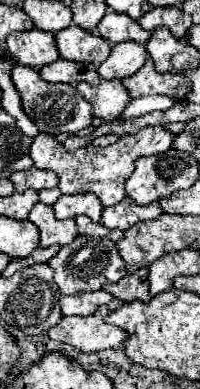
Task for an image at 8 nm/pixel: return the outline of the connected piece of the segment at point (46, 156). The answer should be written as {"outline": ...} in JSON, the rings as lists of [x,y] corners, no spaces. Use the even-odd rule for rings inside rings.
{"outline":[[[146,126],[146,130],[134,134],[134,136],[124,136],[116,144],[106,146],[106,148],[94,148],[92,144],[86,148],[78,148],[74,152],[66,152],[60,142],[56,142],[48,134],[38,134],[34,138],[34,144],[30,148],[30,156],[34,160],[34,166],[40,170],[52,170],[56,172],[60,184],[60,192],[64,194],[78,194],[78,192],[92,192],[98,196],[98,200],[104,206],[114,206],[122,198],[126,198],[124,182],[134,170],[134,162],[140,156],[150,156],[150,154],[162,154],[172,146],[174,134],[164,130],[162,126]]]}

